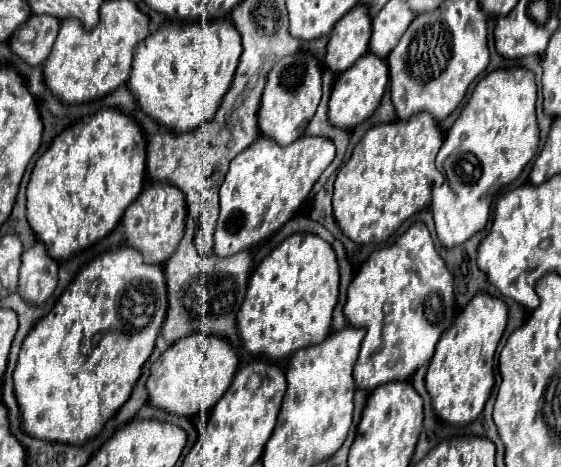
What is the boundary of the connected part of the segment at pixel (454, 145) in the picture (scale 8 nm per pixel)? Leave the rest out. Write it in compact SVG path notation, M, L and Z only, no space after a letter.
M496 69L488 73L474 89L466 107L460 111L446 141L436 157L436 167L444 173L448 187L438 187L432 191L432 215L436 223L438 239L444 247L462 245L474 233L482 231L490 217L490 207L502 187L510 185L528 161L538 151L538 123L536 123L536 81L534 73L528 69Z

